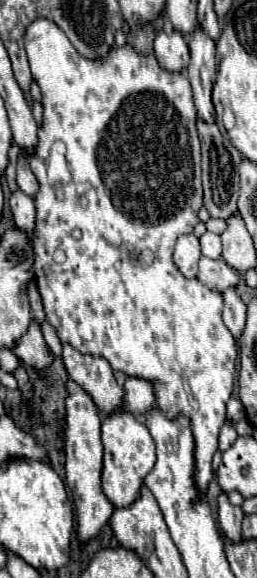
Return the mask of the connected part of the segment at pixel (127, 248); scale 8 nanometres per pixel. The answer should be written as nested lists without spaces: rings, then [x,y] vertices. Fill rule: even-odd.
[[[35,19],[25,33],[25,49],[31,65],[33,79],[41,87],[41,103],[43,103],[43,121],[37,131],[37,145],[31,153],[25,153],[31,171],[39,181],[39,191],[33,197],[37,219],[35,219],[35,283],[43,299],[43,307],[47,313],[47,321],[57,329],[57,335],[63,343],[73,345],[81,353],[105,357],[113,369],[127,373],[129,377],[143,377],[155,383],[157,407],[161,407],[167,415],[183,413],[191,419],[191,431],[195,437],[195,463],[197,463],[197,487],[201,491],[207,489],[213,477],[213,453],[217,451],[217,435],[221,425],[225,423],[225,405],[231,399],[235,387],[235,359],[237,345],[229,329],[221,319],[223,311],[223,295],[219,291],[211,291],[199,279],[187,279],[181,275],[177,265],[173,263],[173,245],[179,235],[191,233],[199,223],[199,209],[203,207],[203,187],[201,187],[201,153],[199,139],[195,129],[197,111],[193,105],[193,93],[189,87],[189,79],[181,73],[169,73],[159,67],[155,55],[141,55],[131,45],[113,47],[105,57],[87,59],[75,51],[65,33],[49,19]]]

